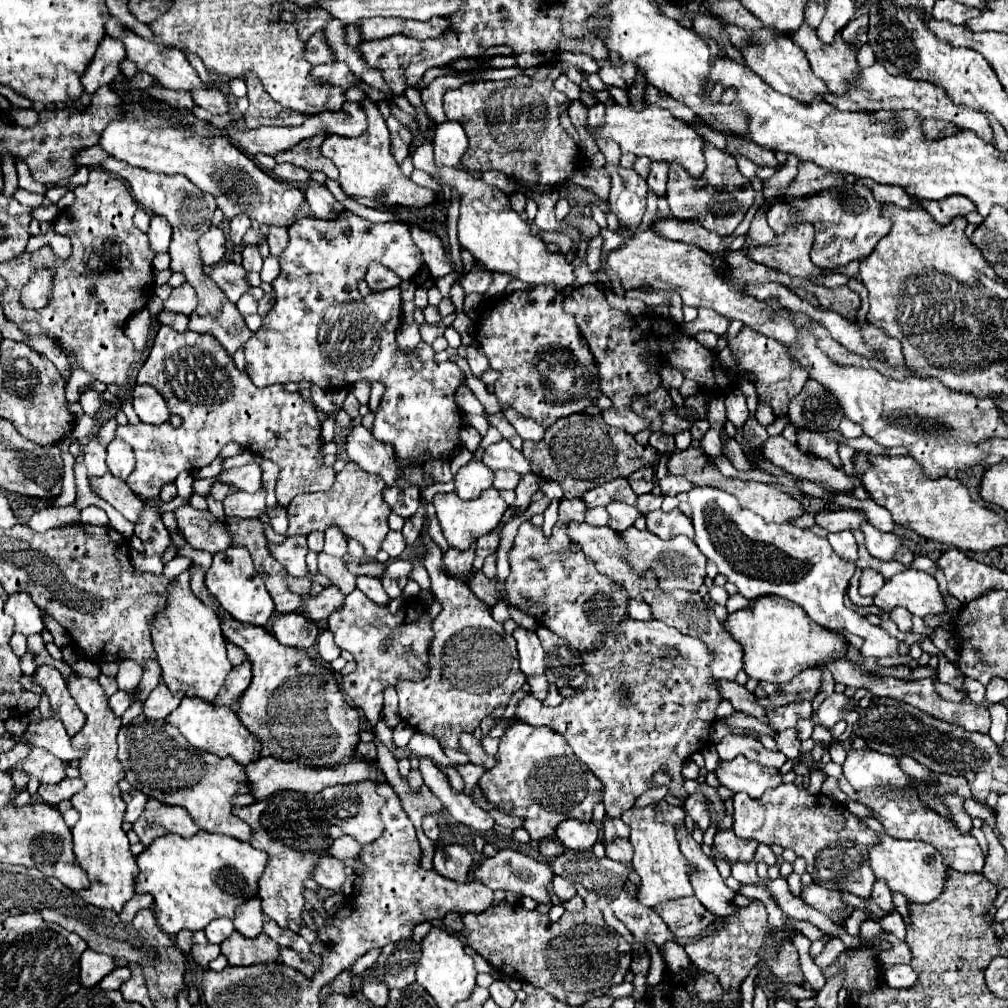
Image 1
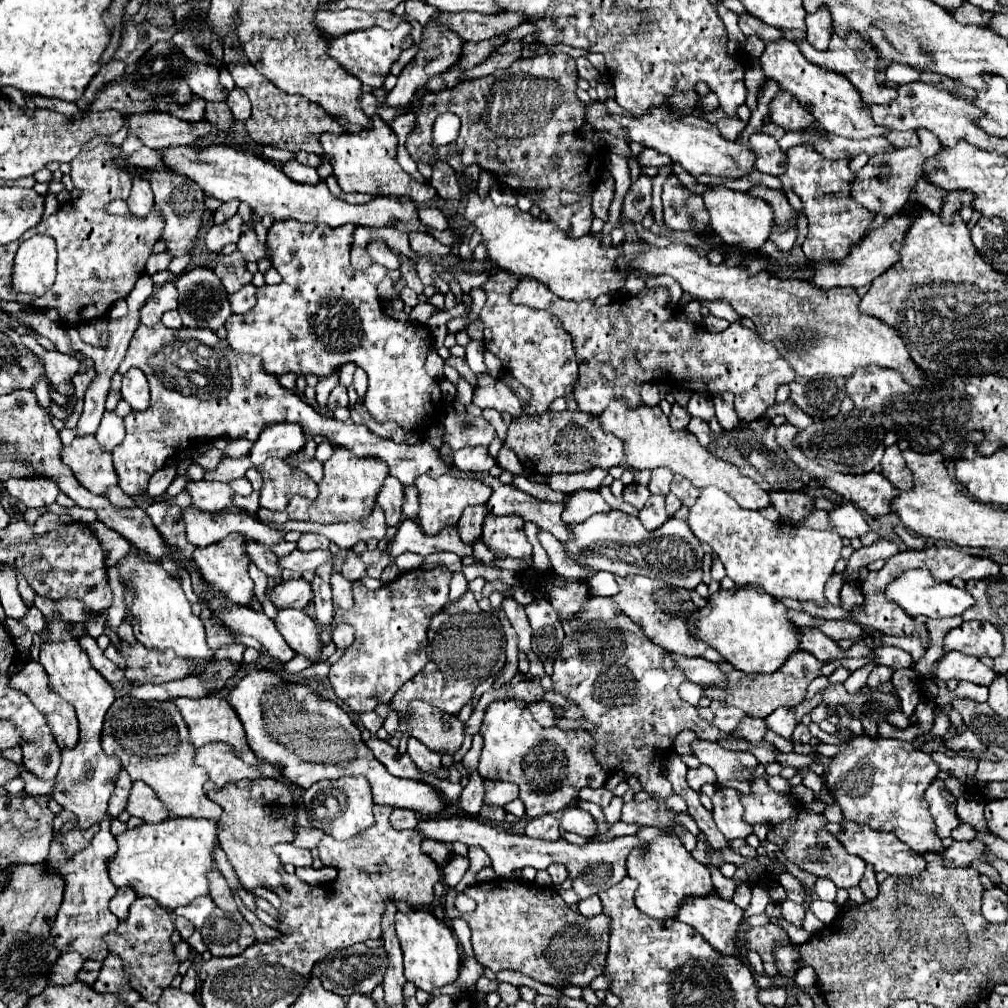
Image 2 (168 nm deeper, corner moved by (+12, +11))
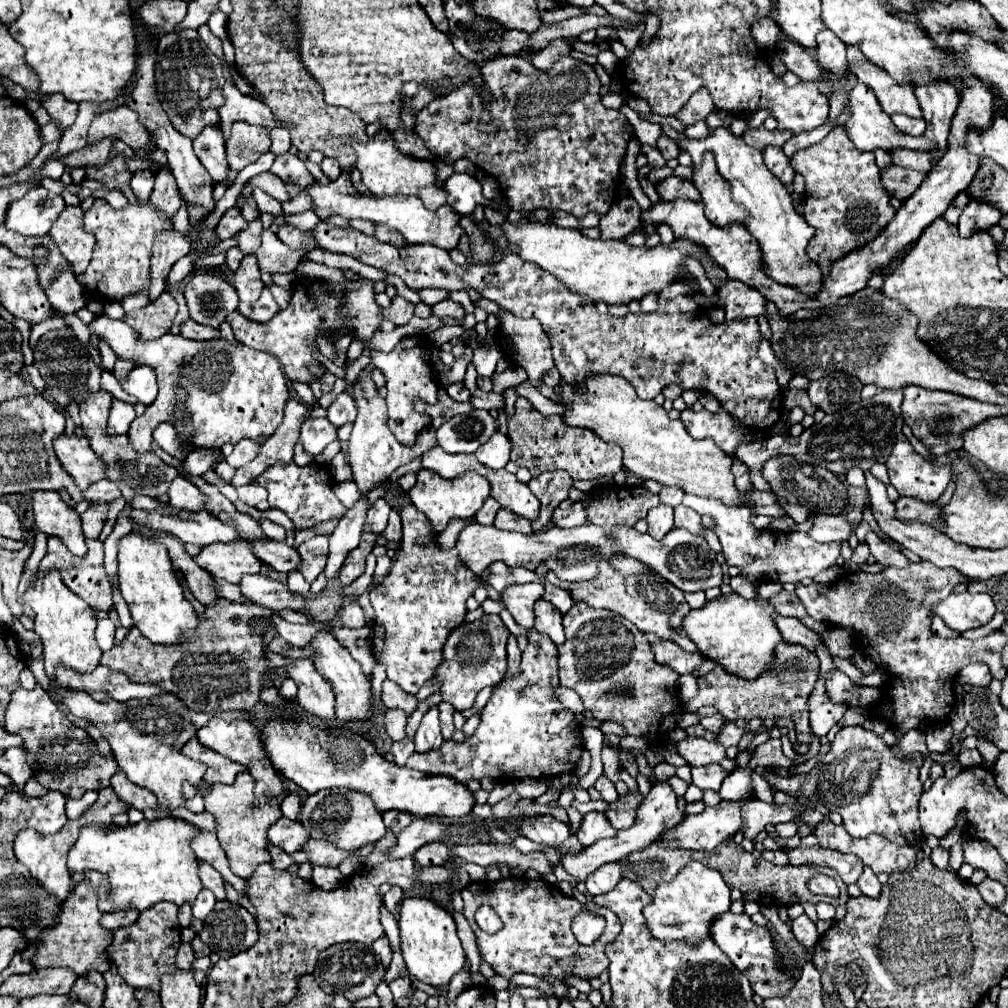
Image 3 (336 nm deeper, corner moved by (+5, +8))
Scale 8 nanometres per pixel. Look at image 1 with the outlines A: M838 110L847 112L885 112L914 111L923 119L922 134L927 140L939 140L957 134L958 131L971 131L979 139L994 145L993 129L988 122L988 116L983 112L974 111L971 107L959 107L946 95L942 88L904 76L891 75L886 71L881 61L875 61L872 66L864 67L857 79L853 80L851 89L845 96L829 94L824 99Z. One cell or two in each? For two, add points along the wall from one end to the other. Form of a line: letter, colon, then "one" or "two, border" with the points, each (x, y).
A: two, border (923, 121), (926, 118), (946, 119), (958, 130)

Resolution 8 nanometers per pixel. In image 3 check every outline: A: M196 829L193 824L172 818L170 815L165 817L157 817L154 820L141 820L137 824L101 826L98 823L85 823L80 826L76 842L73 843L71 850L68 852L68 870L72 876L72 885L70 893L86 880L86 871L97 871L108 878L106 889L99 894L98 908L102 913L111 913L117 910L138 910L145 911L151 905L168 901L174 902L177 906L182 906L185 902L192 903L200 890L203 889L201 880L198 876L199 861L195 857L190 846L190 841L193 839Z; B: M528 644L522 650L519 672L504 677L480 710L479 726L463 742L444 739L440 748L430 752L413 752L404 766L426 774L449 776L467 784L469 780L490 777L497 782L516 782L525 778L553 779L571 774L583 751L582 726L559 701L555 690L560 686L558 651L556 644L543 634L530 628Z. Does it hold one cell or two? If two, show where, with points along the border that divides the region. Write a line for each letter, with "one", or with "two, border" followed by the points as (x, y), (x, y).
A: one
B: one

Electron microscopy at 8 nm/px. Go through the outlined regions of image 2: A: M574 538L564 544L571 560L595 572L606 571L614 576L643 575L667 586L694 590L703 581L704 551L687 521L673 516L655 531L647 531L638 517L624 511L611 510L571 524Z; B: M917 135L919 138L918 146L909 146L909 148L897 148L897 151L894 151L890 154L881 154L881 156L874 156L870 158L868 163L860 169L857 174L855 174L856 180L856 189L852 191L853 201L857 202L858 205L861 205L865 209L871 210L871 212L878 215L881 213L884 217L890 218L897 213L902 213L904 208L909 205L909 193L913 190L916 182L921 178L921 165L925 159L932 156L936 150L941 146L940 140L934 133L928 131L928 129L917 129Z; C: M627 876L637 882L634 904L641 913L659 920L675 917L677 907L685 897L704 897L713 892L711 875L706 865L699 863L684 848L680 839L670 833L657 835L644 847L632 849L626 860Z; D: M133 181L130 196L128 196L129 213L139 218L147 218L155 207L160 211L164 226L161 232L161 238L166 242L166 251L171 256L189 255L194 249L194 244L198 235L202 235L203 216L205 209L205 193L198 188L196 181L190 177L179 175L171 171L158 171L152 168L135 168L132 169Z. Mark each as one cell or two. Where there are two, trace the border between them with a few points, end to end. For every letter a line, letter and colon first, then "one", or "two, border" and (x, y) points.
A: one
B: one
C: one
D: two, border (133, 176), (143, 177), (149, 183), (155, 205)

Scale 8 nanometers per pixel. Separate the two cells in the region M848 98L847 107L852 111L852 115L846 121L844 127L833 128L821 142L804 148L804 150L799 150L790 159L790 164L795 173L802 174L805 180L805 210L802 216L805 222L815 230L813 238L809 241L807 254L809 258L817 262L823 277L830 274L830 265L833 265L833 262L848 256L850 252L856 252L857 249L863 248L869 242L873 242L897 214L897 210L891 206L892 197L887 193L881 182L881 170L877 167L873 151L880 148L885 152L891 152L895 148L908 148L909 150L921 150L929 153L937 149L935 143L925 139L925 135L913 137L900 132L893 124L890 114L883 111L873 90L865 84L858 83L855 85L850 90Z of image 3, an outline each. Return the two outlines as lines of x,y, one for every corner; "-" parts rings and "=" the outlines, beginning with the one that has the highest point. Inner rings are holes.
858,83
850,90
848,95
847,107
852,111
852,115
849,120
846,121
844,127
846,129
846,135
857,149
862,151
874,151
877,149
884,150
885,152
891,152
897,148
908,148
909,150
915,150
922,152
934,152
937,149
935,143
930,142
929,139
925,139
924,136
913,137
904,132
900,132
899,129
893,124
890,114
886,114
879,103
879,99
873,93
873,90
865,84
=
843,126
833,128
821,142
799,150
790,159
795,173
802,174
805,180
805,210
802,216
805,222
815,230
813,238
809,241
807,254
809,258
817,262
823,277
830,274
830,265
833,265
833,262
873,242
897,214
897,210
891,206
892,197
883,187
881,170
877,167
875,160
873,151
862,151
855,147

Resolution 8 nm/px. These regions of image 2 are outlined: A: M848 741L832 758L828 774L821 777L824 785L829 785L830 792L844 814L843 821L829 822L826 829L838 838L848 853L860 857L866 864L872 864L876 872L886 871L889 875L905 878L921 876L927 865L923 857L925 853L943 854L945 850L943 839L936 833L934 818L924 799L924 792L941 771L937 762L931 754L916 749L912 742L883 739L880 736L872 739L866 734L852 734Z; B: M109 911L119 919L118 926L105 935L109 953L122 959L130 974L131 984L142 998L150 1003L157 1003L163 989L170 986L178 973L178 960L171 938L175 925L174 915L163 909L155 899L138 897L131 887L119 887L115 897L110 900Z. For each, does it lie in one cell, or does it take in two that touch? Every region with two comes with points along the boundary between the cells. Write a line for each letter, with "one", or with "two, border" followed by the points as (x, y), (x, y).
A: two, border (844, 820), (849, 819), (865, 823), (871, 828), (891, 832), (922, 856)
B: two, border (138, 897), (129, 905), (127, 914), (119, 920)

